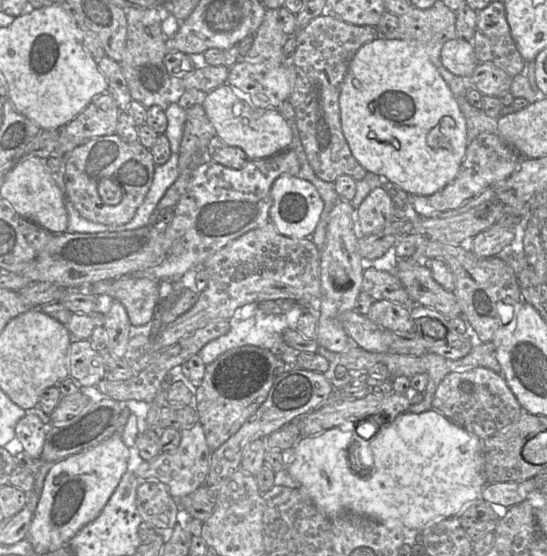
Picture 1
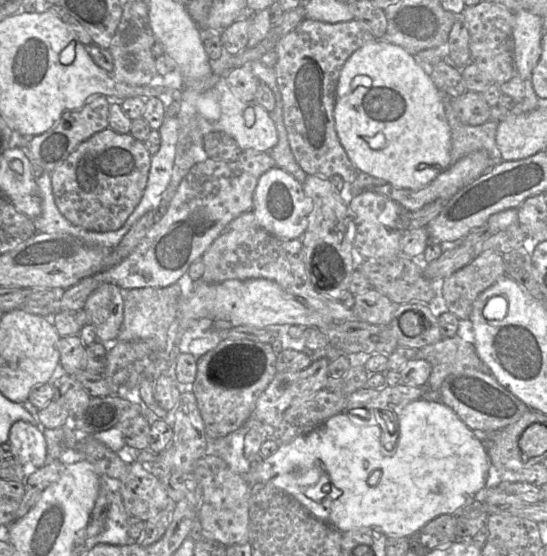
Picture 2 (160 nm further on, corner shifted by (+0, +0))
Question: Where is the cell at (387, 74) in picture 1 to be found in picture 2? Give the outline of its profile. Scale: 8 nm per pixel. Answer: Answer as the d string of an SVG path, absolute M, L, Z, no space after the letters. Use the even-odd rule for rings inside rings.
M377 39L357 49L342 67L334 108L340 143L359 171L407 189L421 189L451 166L451 128L441 92L415 57L401 46Z

